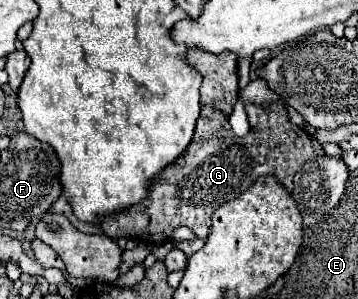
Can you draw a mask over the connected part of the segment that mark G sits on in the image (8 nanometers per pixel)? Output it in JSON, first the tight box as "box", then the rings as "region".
{"box":[100,104,326,244],"region":[[[250,104],[250,106],[246,106],[246,114],[250,120],[250,132],[244,138],[240,138],[232,132],[228,118],[220,110],[202,108],[198,124],[196,124],[196,134],[194,134],[190,146],[186,148],[182,158],[178,158],[178,162],[166,166],[166,170],[162,170],[162,174],[158,174],[158,178],[152,182],[152,194],[150,194],[148,202],[142,202],[126,212],[118,212],[114,216],[104,218],[100,222],[100,228],[104,230],[104,234],[114,238],[114,240],[126,236],[126,238],[138,238],[146,244],[162,244],[162,242],[172,238],[172,232],[176,230],[176,226],[188,226],[198,234],[198,238],[206,238],[210,232],[210,226],[212,226],[214,210],[220,204],[228,202],[232,198],[238,198],[260,176],[276,176],[278,182],[290,192],[292,178],[300,170],[300,166],[310,158],[326,156],[320,142],[316,142],[314,138],[310,138],[308,132],[304,132],[302,128],[298,128],[290,122],[288,112],[282,104],[272,104],[266,108]]]}

